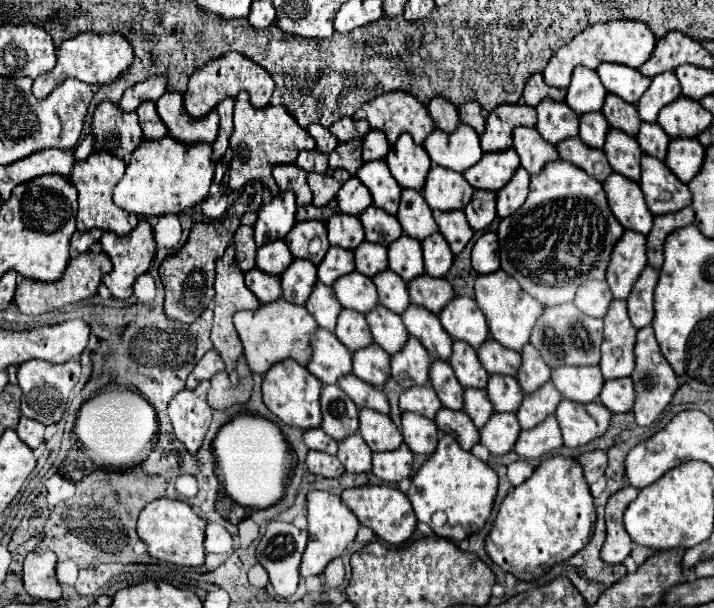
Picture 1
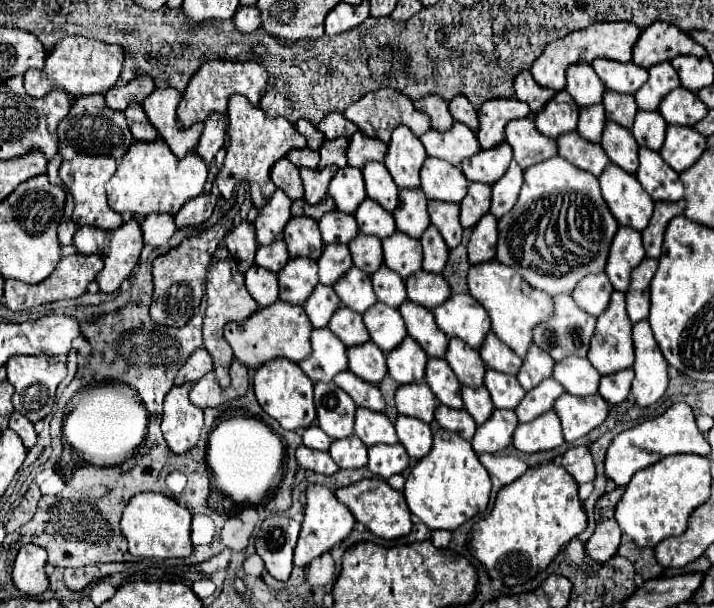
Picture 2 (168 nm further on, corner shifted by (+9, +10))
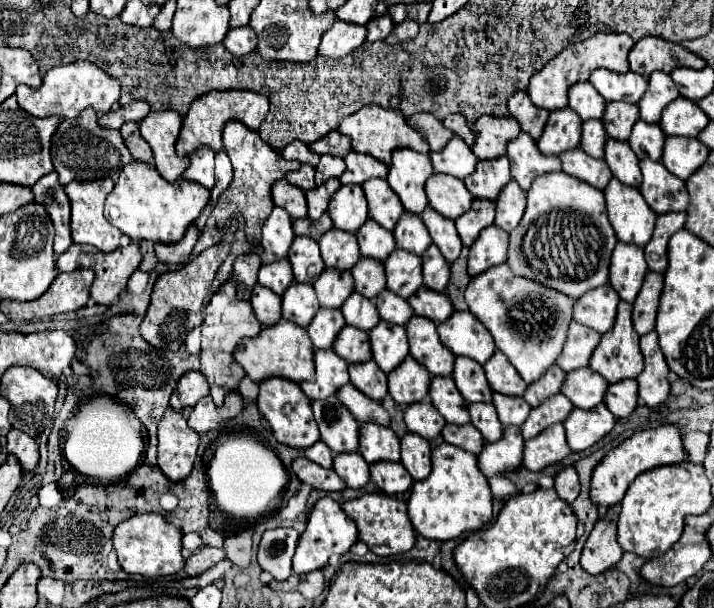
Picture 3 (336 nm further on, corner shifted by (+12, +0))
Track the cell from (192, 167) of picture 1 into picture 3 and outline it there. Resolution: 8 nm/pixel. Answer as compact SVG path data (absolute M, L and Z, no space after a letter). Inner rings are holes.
M132 161L120 171L112 193L106 197L104 217L132 241L148 239L156 243L174 243L184 235L186 227L198 219L208 199L210 191L204 189L204 185L182 177L170 183L156 171L156 167Z

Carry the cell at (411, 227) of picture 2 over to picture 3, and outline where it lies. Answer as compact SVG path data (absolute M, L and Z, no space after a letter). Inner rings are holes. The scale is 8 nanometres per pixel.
M404 211L402 217L398 219L394 227L394 237L396 237L398 249L406 249L416 255L422 255L432 243L428 229L424 227L424 221L420 219L420 215L412 215L408 211Z

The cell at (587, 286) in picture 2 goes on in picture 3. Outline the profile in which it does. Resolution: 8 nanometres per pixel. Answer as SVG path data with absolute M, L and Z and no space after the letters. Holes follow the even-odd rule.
M610 283L596 287L588 293L584 293L574 303L574 319L582 325L592 327L598 333L604 333L612 327L612 321L616 317L620 297L612 289Z

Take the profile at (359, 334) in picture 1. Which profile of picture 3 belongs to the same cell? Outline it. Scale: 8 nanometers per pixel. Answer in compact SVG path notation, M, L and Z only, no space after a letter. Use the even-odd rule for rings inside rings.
M344 325L340 329L332 349L340 357L344 357L348 363L364 363L364 361L372 359L370 343L368 343L368 333L356 329L356 327L350 327L350 325Z

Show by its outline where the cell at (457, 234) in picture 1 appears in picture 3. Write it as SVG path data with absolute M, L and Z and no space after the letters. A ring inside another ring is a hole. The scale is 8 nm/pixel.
M426 207L422 213L422 221L428 227L432 241L436 243L436 247L442 251L442 255L446 257L446 261L454 261L460 255L462 249L462 241L456 233L454 221L448 217L442 217L440 213L436 213L432 207Z

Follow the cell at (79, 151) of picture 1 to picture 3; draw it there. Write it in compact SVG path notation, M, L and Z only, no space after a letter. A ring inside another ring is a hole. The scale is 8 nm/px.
M52 171L36 181L34 189L34 201L44 203L48 207L48 213L52 215L52 223L56 227L56 239L54 239L54 253L64 253L74 241L70 237L71 205L60 187L58 175Z

